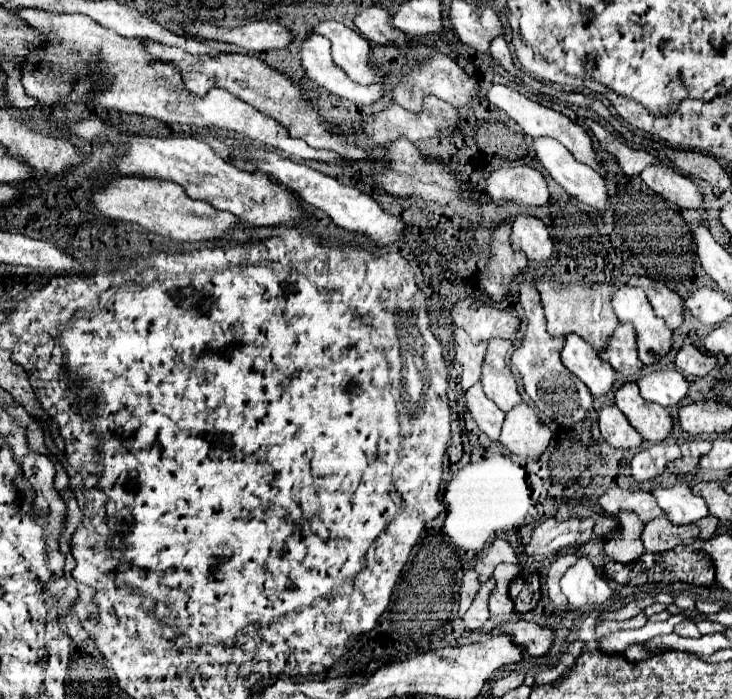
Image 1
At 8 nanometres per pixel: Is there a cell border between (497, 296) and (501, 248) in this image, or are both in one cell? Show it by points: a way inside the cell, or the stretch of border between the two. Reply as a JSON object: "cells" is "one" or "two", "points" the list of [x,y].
{"cells":"one","points":[[505,286]]}

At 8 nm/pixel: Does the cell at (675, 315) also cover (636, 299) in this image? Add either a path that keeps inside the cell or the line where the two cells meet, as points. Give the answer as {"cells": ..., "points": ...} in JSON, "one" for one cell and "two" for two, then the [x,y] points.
{"cells":"two","points":[[628,283],[644,290],[654,312],[660,318],[663,318],[669,329],[673,331]]}

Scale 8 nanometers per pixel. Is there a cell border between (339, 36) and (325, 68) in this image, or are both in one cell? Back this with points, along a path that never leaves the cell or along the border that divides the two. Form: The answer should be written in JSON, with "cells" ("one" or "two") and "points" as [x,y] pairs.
{"cells":"two","points":[[314,33],[321,34],[330,40],[334,62],[354,82],[359,82],[363,85],[386,85]]}

